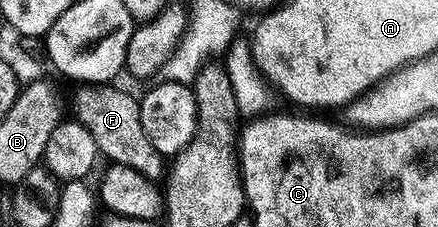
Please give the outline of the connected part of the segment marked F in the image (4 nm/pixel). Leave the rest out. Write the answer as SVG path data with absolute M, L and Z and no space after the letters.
M100 84L95 88L80 88L76 94L75 117L88 129L90 136L94 136L97 151L101 155L109 154L113 163L141 170L146 177L157 181L163 177L166 166L162 164L163 155L157 152L142 128L140 103L136 100L131 102L122 91L114 87L112 84Z

